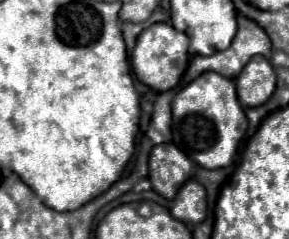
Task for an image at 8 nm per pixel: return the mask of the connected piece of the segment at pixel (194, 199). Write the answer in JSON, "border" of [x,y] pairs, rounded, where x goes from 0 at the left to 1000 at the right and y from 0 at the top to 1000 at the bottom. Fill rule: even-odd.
{"border":[[[647,757],[633,791],[619,791],[612,824],[585,866],[592,900],[633,933],[689,933],[709,916],[716,849],[709,849],[709,791],[682,757]]]}

